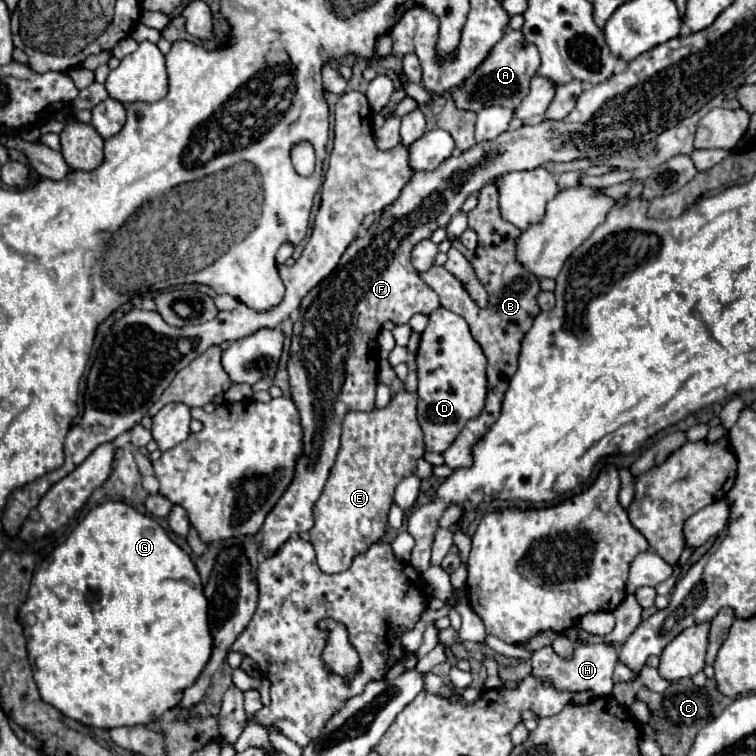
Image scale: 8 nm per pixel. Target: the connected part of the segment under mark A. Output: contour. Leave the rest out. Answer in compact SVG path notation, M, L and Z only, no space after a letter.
M509 31L503 39L491 49L491 55L479 65L475 75L465 79L461 87L455 89L455 103L461 109L481 111L483 107L503 105L509 109L517 109L521 101L529 95L531 79L537 75L539 69L539 51L533 43L525 41L523 31Z

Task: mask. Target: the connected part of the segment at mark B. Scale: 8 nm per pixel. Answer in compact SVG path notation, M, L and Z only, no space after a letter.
M489 183L487 187L481 189L479 193L479 205L469 211L469 227L475 229L477 237L479 237L479 245L475 249L475 259L471 259L471 265L475 269L475 273L479 275L481 283L485 285L487 293L489 293L489 305L485 309L477 307L471 297L467 295L467 291L463 289L463 285L445 269L445 267L433 267L431 271L427 271L423 275L425 283L439 295L441 305L457 315L461 315L469 327L473 337L477 339L477 343L481 345L485 357L487 357L487 381L489 381L489 391L487 391L487 403L483 413L477 419L471 419L465 429L459 433L459 437L453 441L453 445L443 453L445 457L445 465L449 465L451 469L463 469L463 467L471 467L473 463L473 445L491 429L491 425L499 419L501 415L501 403L503 397L509 389L509 381L517 371L517 359L519 359L519 351L521 351L521 341L525 337L525 333L531 329L535 317L539 315L539 303L537 303L537 295L541 291L539 287L539 279L527 271L515 255L515 241L521 235L521 231L507 223L501 217L499 211L499 189L495 183Z

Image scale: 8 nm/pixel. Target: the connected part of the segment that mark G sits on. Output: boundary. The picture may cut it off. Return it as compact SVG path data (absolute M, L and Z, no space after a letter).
M107 501L89 511L89 515L73 529L73 533L41 563L31 579L29 599L19 609L19 619L25 627L29 661L33 667L33 677L39 687L39 693L45 703L57 707L65 717L75 719L89 727L115 729L115 727L133 727L141 723L151 723L159 719L167 709L173 709L183 699L183 691L195 683L207 659L211 657L213 637L207 621L207 599L203 595L203 585L191 557L169 539L167 531L147 515L141 515L123 501Z

